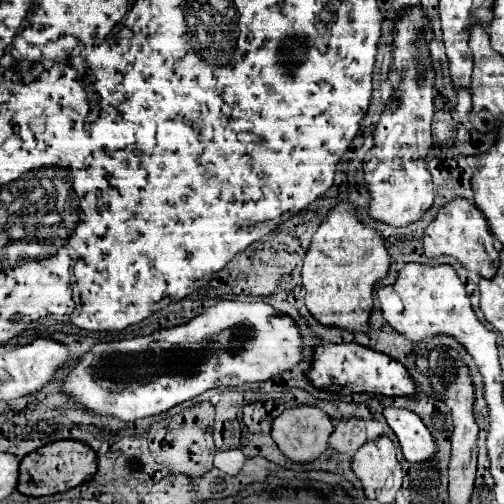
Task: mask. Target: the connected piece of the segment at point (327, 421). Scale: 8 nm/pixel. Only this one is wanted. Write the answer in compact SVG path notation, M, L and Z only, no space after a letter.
M299 404L299 406L283 410L273 420L271 434L287 458L291 458L295 462L309 462L309 460L315 460L327 448L327 438L331 432L333 432L333 420L321 408Z

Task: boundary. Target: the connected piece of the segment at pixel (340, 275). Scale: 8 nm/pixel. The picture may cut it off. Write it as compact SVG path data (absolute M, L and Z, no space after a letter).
M351 202L335 206L313 234L303 260L303 288L307 310L325 326L339 326L351 332L365 332L373 310L373 284L387 276L391 256L377 230L359 220Z

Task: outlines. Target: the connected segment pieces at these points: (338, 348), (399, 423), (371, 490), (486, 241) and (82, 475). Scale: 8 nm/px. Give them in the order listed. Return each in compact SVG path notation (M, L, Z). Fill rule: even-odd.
M319 344L315 348L315 358L313 358L313 368L307 372L309 380L317 388L333 390L339 394L351 394L351 392L369 392L369 394L379 394L379 396L415 396L417 384L407 372L407 368L399 362L393 360L387 354L381 354L377 350L365 348L361 344Z
M385 408L383 414L399 438L407 462L429 462L435 458L437 442L415 412L403 408Z
M387 436L367 440L353 456L353 472L369 498L393 502L401 488L401 464L393 440Z
M455 198L437 210L433 222L429 222L423 234L423 254L427 258L453 256L469 270L471 276L493 278L493 274L499 268L495 236L489 232L489 224L483 212L475 208L475 204L471 204L467 198Z
M57 440L53 444L45 444L37 452L31 452L21 460L17 488L27 496L57 494L83 482L89 482L95 474L97 474L97 454L89 444L81 440Z

